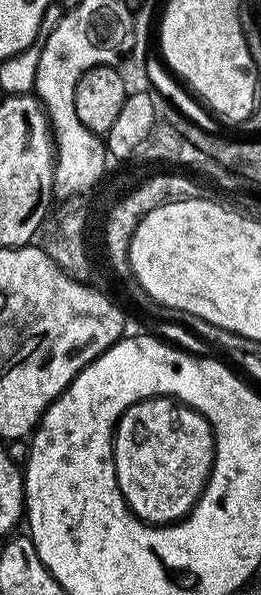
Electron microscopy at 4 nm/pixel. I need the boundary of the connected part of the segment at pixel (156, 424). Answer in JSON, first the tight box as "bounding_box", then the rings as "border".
{"bounding_box":[114,397,215,524],"border":[[[153,397],[133,404],[114,430],[116,481],[129,509],[145,524],[172,524],[193,509],[209,480],[215,453],[213,429],[205,417],[173,398]]]}

